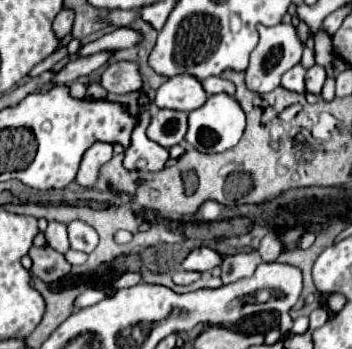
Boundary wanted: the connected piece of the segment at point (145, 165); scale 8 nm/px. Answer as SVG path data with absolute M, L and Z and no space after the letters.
M146 98L140 100L144 104L144 110L140 112L140 124L132 132L132 144L124 152L124 166L128 170L143 170L144 172L160 172L164 170L170 154L162 146L154 144L146 136L146 124L150 118Z

